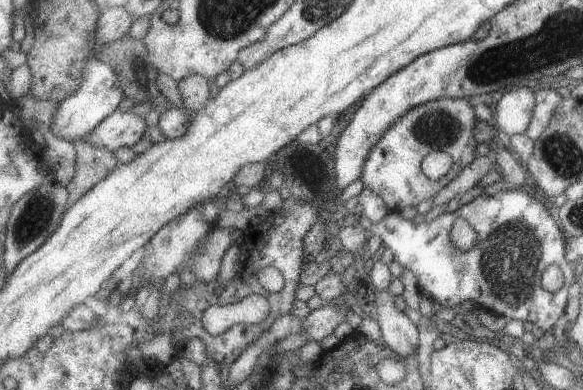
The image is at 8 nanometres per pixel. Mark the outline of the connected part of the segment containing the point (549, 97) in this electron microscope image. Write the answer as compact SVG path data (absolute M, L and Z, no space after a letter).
M540 89L534 92L534 109L532 119L525 129L525 134L535 140L550 119L554 117L554 109L562 103L562 97L555 90Z

